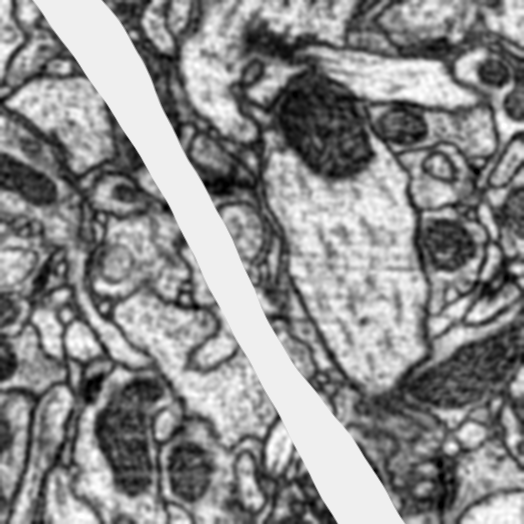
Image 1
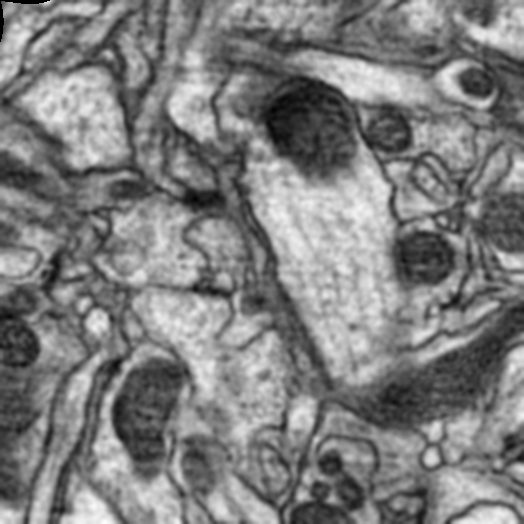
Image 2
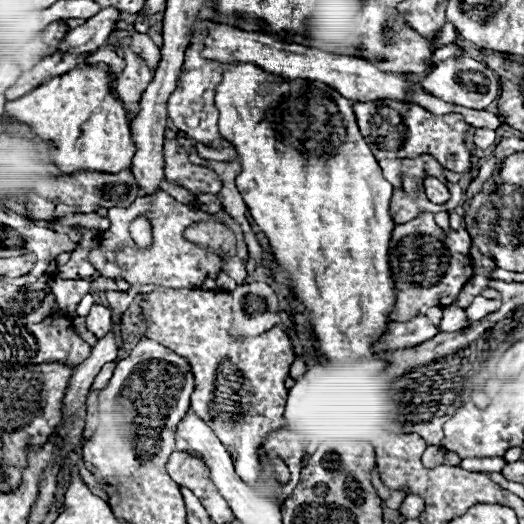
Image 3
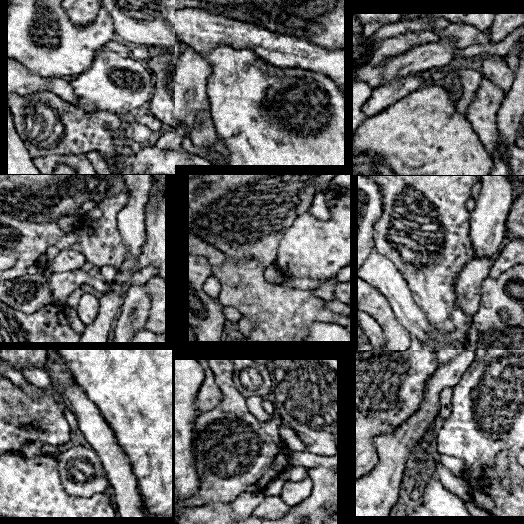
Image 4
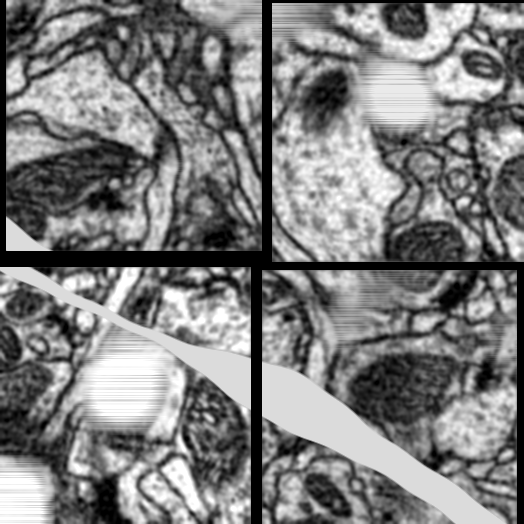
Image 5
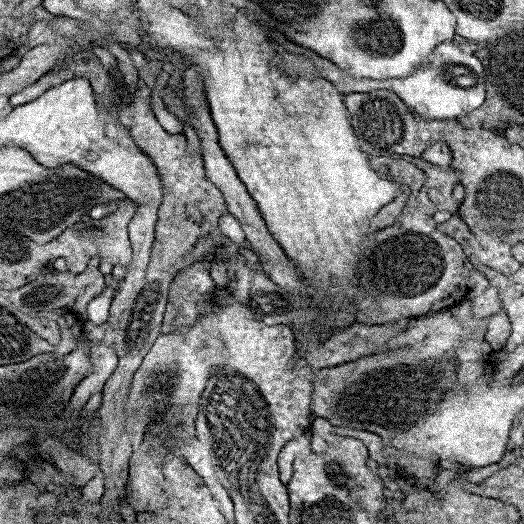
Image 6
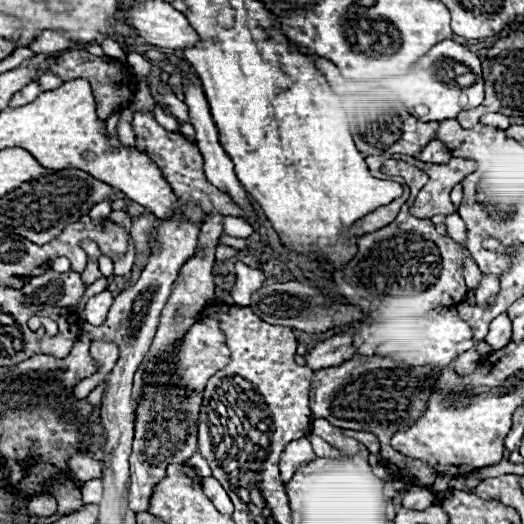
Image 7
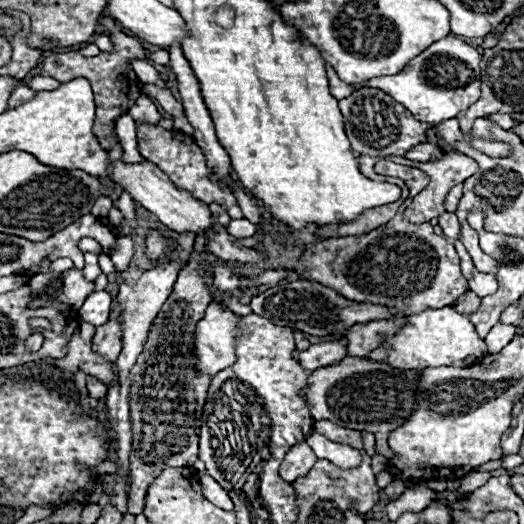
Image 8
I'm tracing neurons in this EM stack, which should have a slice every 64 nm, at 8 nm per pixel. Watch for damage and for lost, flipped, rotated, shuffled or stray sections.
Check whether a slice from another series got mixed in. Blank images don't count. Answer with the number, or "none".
none

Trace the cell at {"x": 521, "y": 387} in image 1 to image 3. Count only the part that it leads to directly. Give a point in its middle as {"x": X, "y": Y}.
{"x": 513, "y": 364}

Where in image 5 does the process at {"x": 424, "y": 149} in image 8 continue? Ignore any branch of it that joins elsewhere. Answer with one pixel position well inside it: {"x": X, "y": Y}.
{"x": 461, "y": 142}

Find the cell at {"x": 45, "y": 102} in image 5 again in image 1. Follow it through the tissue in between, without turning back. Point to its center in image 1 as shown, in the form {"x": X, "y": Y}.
{"x": 73, "y": 113}

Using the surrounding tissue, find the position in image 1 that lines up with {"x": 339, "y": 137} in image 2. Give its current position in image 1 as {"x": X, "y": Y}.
{"x": 348, "y": 131}

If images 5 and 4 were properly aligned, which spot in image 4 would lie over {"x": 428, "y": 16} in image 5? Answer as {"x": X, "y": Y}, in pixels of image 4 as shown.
{"x": 65, "y": 31}

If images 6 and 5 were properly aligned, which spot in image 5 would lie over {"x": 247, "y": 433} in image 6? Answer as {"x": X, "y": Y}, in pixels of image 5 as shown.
{"x": 225, "y": 453}

